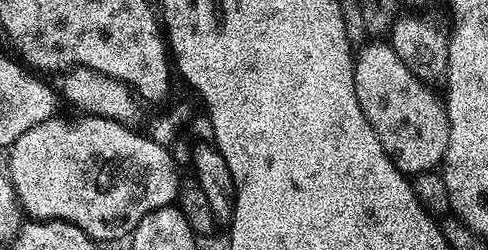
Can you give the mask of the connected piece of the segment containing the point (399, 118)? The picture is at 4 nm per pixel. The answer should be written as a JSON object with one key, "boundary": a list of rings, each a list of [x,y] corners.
{"boundary":[[[369,41],[365,48],[358,50],[353,65],[355,77],[355,97],[359,101],[359,109],[363,109],[363,117],[375,129],[375,137],[389,154],[389,160],[404,171],[406,176],[421,175],[424,171],[440,168],[447,153],[447,137],[449,136],[449,118],[445,112],[445,105],[440,94],[437,95],[432,86],[424,83],[399,57],[395,49],[385,41]]]}

